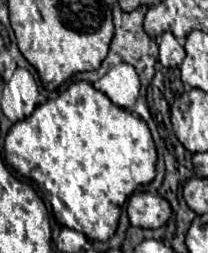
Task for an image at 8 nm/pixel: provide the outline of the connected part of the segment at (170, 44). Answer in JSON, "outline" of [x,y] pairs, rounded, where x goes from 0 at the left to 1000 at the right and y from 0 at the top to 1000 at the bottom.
{"outline":[[[788,130],[769,154],[769,249],[788,265],[856,265],[885,225],[885,186],[846,162],[846,146],[827,130]]]}

